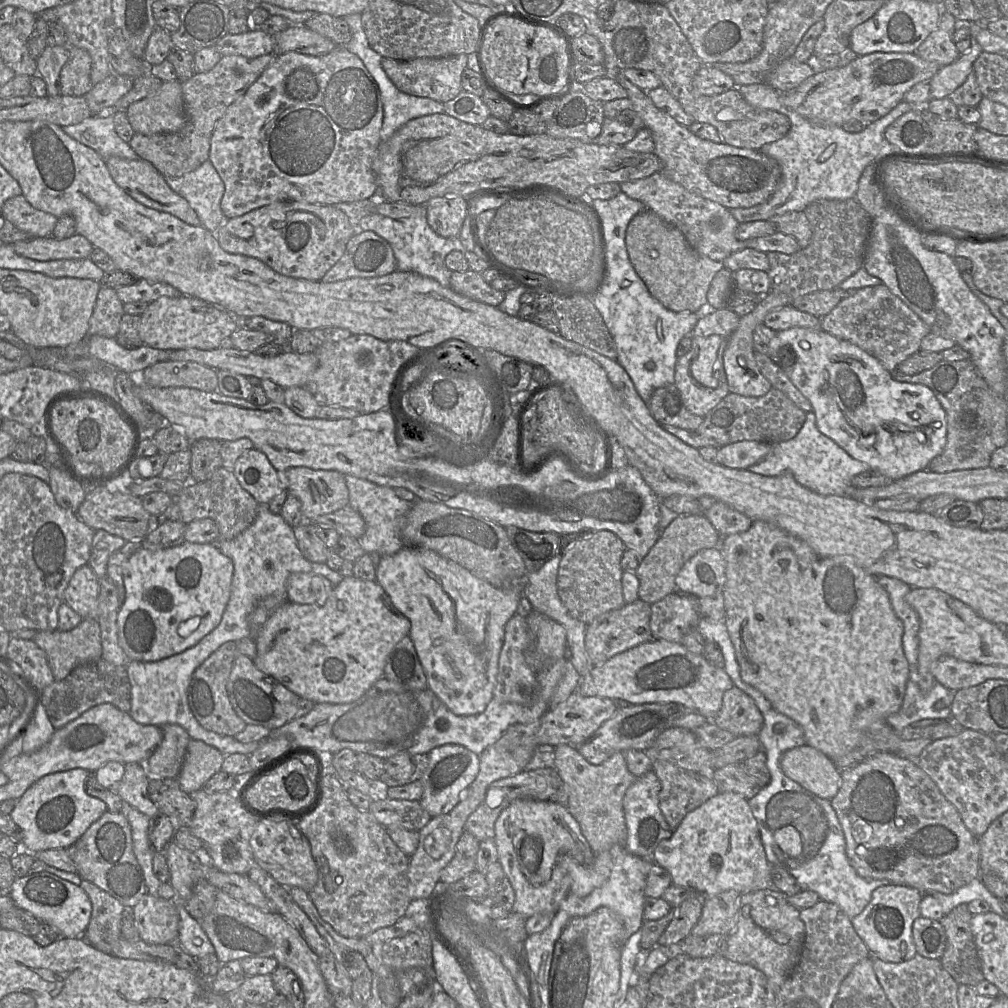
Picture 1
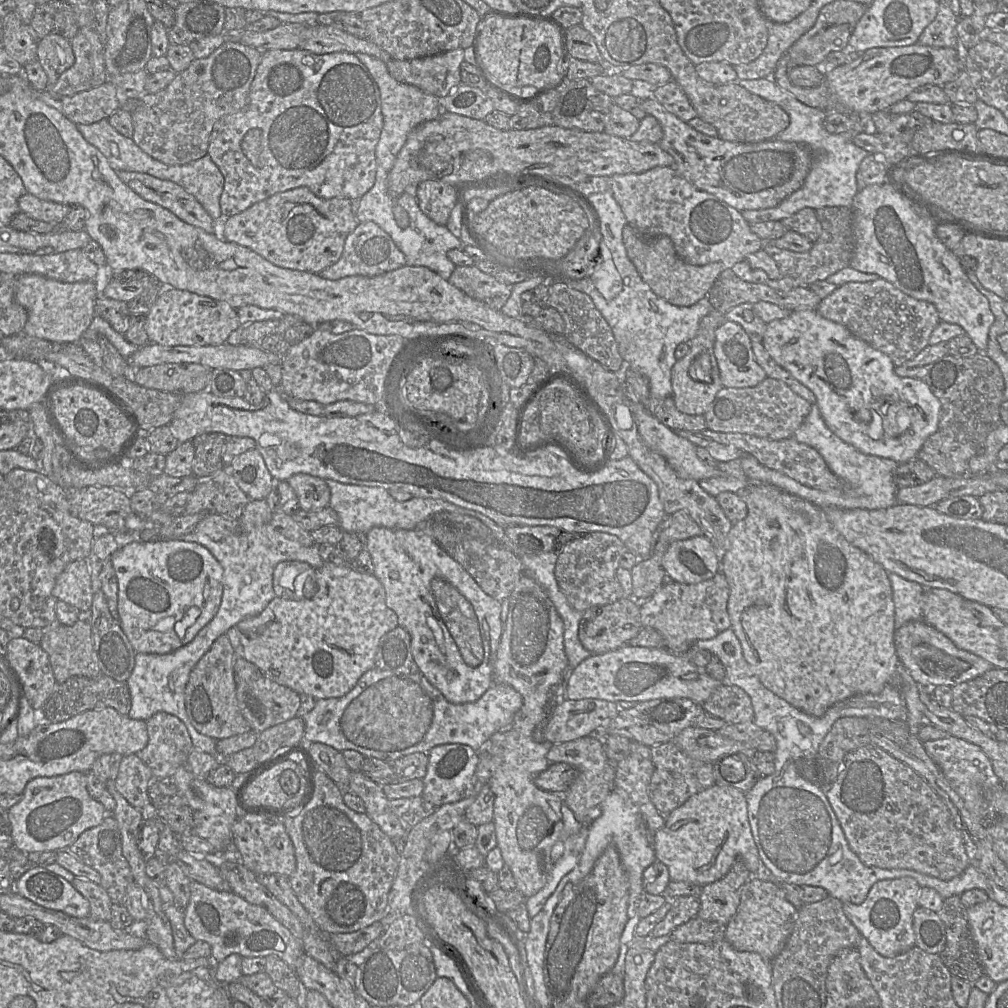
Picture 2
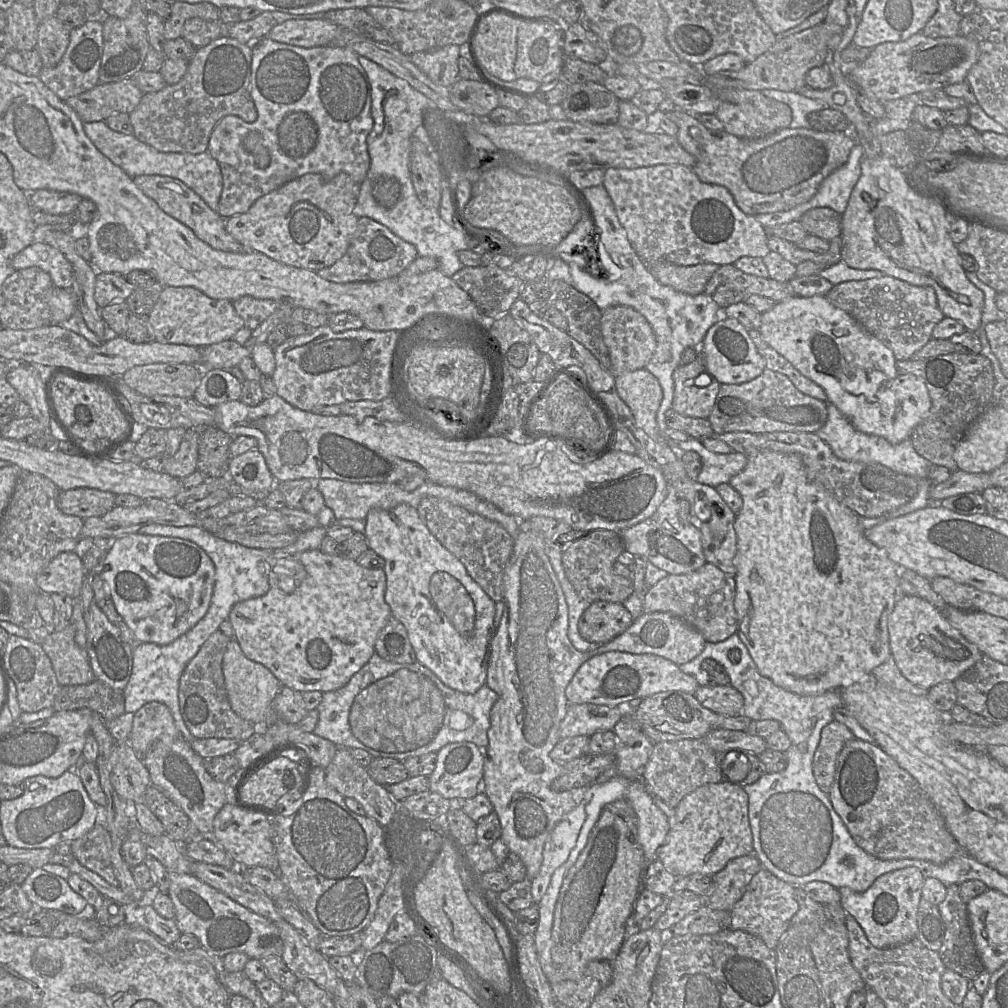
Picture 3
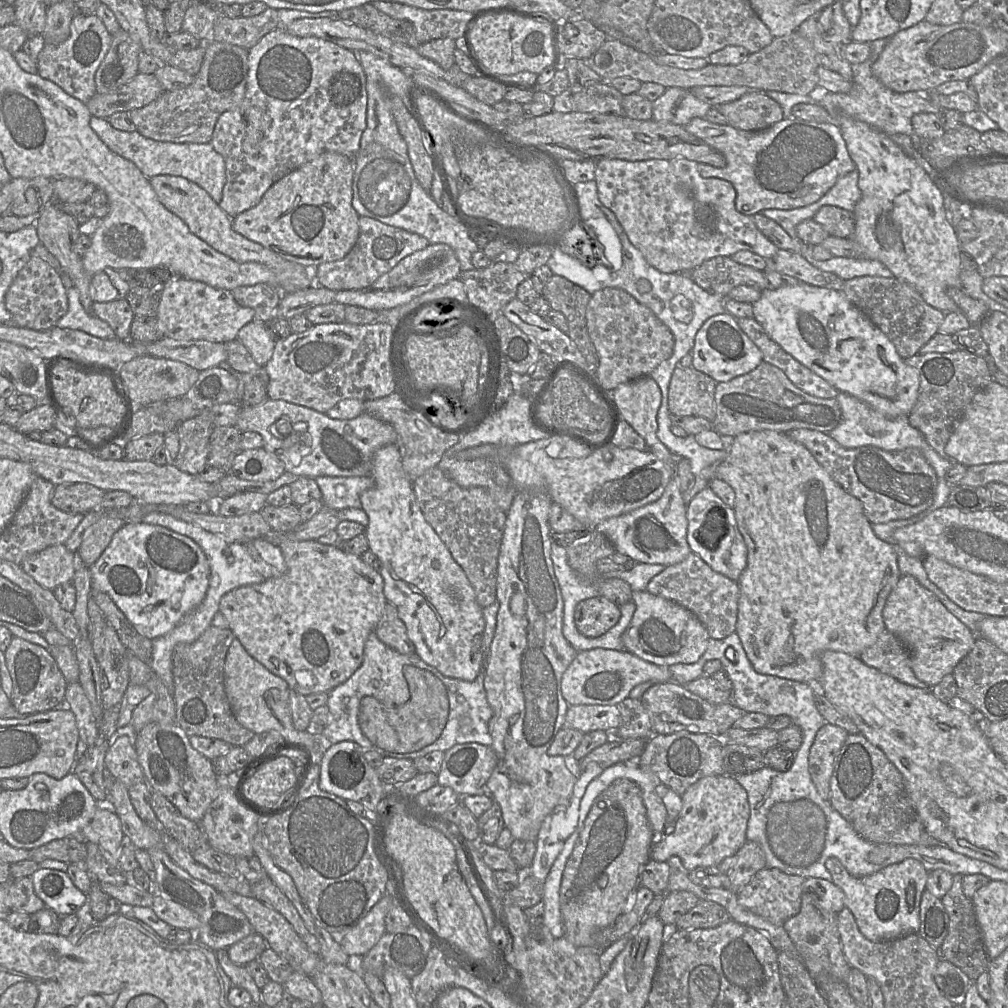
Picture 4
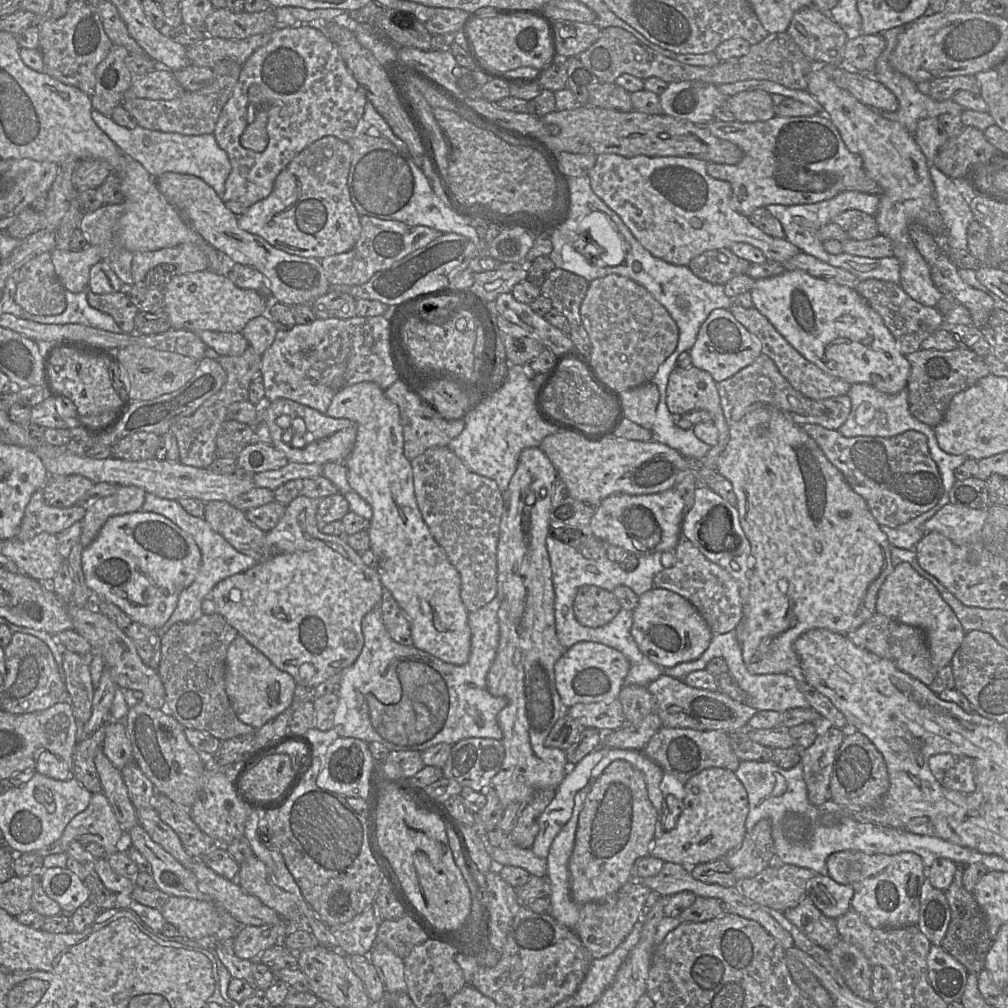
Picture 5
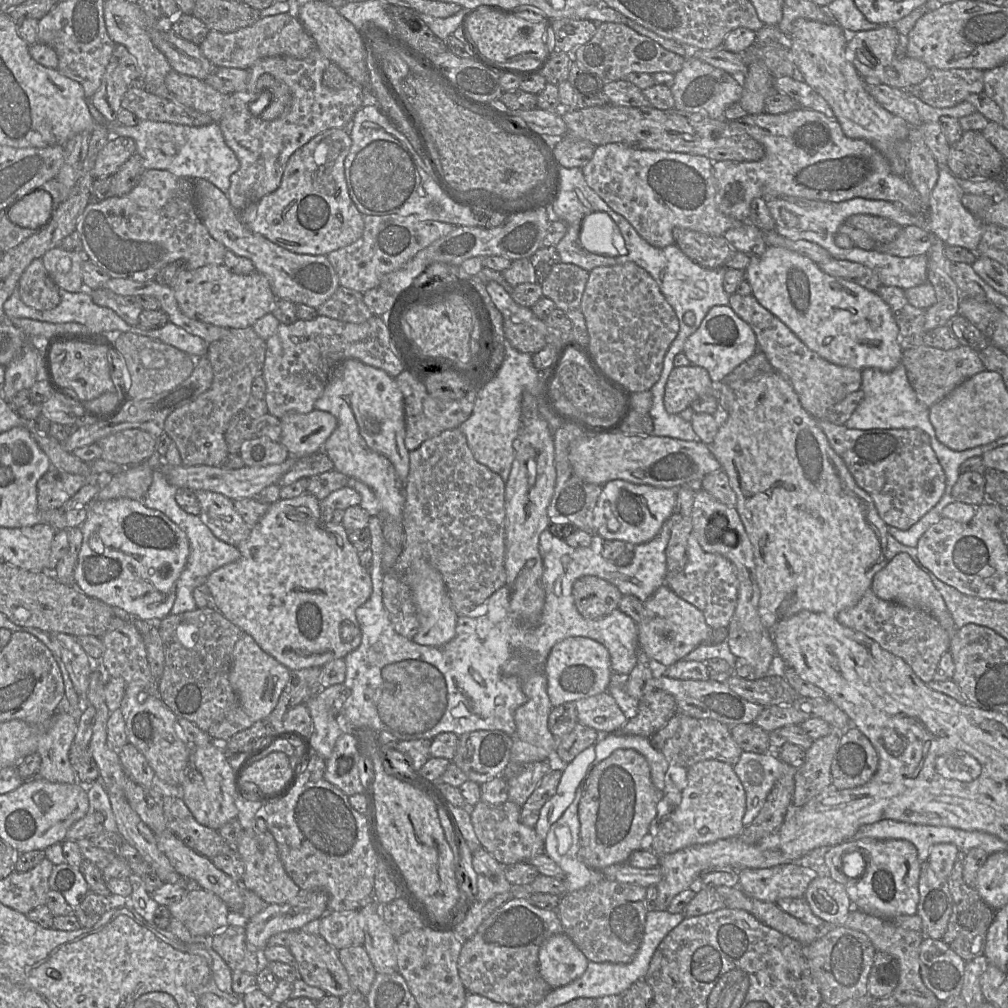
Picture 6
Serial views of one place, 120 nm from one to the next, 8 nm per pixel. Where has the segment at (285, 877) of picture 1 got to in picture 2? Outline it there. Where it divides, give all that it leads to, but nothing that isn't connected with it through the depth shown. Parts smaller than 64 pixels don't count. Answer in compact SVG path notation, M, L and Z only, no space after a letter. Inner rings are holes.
M242 813L232 825L235 857L256 875L282 875L289 877L296 869L293 843L286 832L283 819Z

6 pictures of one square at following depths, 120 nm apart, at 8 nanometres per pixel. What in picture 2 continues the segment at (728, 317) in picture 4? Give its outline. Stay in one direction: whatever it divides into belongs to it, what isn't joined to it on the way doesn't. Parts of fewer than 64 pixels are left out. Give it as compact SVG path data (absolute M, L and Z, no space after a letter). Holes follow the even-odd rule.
M726 321L715 332L714 355L726 388L754 387L767 378L756 362L751 340L736 322Z

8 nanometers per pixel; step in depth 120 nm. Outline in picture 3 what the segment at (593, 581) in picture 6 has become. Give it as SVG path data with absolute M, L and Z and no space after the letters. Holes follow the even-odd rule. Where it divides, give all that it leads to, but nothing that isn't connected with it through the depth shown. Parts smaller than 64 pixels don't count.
M596 600L580 616L578 631L588 642L606 644L628 629L633 621L623 603Z

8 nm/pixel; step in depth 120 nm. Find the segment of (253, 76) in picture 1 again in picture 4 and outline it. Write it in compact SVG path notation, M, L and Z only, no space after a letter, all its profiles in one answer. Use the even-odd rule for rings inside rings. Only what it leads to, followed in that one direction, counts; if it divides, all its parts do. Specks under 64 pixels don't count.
M212 40L202 43L206 44L204 59L192 84L178 90L164 91L148 105L128 112L136 130L144 137L172 143L209 143L212 140L219 116L242 103L247 84L248 50L240 46Z

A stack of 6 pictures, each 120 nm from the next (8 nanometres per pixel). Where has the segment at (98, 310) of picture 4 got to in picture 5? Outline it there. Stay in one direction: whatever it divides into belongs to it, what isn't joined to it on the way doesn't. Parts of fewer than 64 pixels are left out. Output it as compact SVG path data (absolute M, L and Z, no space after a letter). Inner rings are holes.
M126 288L108 294L88 291L87 301L93 308L111 315L123 333L135 333L134 319L139 310L130 300Z

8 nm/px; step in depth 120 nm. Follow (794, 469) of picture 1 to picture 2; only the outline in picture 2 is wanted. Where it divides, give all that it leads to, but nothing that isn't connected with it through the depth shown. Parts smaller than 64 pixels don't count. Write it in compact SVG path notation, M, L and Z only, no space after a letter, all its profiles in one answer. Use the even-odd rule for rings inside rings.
M812 404L809 414L792 437L819 452L829 469L841 480L841 488L826 492L805 486L787 475L761 464L754 456L744 455L740 460L741 467L744 474L751 479L752 484L774 485L821 508L879 510L897 504L898 487L894 482L894 472L899 463L889 458L864 454L841 440L826 426L817 404Z

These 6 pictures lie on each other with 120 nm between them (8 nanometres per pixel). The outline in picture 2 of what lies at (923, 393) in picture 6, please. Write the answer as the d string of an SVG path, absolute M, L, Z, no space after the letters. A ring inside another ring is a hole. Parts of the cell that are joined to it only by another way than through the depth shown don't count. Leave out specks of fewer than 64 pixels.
M978 352L968 358L955 357L951 354L922 367L908 368L904 365L895 367L900 377L915 378L924 381L941 404L938 428L923 443L917 459L933 468L937 476L960 477L968 472L970 459L983 448L989 433L1002 422L1000 406L1004 399L1004 378L995 362L985 353Z

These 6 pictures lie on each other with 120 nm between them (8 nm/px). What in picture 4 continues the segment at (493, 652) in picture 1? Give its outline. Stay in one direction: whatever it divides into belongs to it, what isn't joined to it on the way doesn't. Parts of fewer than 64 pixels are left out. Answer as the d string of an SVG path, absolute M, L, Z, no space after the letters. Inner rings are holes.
M397 444L386 445L374 453L370 475L374 479L374 486L361 493L360 502L368 516L364 531L368 548L381 561L379 573L384 581L384 596L396 606L407 635L414 644L415 653L425 663L446 677L471 682L484 670L485 620L475 591L444 542L426 521L415 497L412 481L403 469Z

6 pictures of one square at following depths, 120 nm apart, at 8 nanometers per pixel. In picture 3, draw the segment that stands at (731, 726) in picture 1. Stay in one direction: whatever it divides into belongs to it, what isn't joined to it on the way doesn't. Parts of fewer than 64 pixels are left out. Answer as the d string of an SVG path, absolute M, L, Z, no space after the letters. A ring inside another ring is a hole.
M702 683L693 695L702 706L726 717L742 715L743 695L731 685Z

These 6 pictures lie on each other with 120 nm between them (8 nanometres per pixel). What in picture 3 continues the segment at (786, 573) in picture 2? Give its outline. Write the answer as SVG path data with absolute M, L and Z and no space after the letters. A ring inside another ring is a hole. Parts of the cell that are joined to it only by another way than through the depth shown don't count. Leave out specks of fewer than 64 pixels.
M768 451L761 452L756 456L748 457L748 462L745 468L740 473L732 477L729 481L729 484L736 489L743 500L742 508L740 512L736 514L734 523L734 529L737 535L737 553L735 556L736 596L734 600L734 606L737 613L737 634L748 649L749 654L756 664L758 672L762 676L772 680L772 682L777 686L799 695L819 695L826 691L839 690L857 682L863 676L872 673L874 668L884 663L891 655L888 633L888 618L894 609L897 599L899 598L898 586L901 579L901 569L889 558L885 549L876 546L866 538L864 534L865 529L862 527L860 516L839 502L831 493L816 485L807 477L804 463L798 454Z

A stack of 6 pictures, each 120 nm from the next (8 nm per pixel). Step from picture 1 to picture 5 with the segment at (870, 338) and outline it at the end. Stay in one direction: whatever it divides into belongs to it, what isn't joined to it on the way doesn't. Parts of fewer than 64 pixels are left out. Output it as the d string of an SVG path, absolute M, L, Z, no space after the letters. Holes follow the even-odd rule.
M866 279L860 281L855 289L881 316L894 336L899 350L905 356L921 349L921 343L945 322L945 317L936 307L924 306L913 300L900 284L879 279Z

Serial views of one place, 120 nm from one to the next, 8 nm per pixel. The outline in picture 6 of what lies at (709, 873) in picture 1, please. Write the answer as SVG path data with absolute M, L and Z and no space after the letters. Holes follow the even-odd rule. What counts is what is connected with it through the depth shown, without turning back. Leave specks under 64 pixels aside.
M719 760L697 762L687 768L687 785L681 792L681 803L656 822L656 829L646 841L656 855L675 853L681 849L740 836L746 811L746 793L733 766Z

